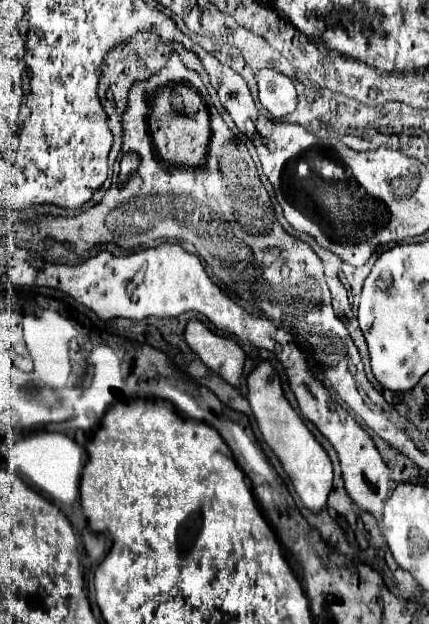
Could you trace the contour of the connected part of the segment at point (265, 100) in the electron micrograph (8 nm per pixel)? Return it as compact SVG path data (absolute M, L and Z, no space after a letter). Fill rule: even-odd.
M265 68L257 72L259 100L276 118L292 113L297 108L297 90L289 76Z

